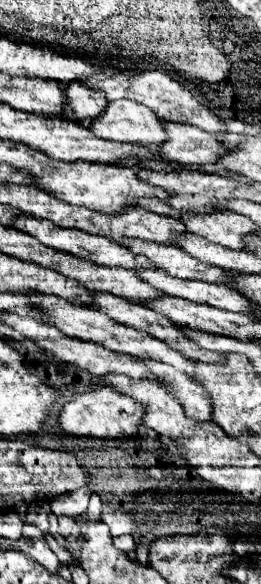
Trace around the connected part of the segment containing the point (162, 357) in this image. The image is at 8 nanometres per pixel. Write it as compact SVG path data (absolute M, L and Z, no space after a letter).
M36 295L34 301L36 301L36 305L40 305L44 309L42 321L58 327L60 331L64 331L70 337L92 341L92 343L98 343L98 345L110 349L110 351L126 353L126 355L132 355L132 357L138 357L138 359L152 359L152 361L168 363L168 365L174 365L174 367L178 367L180 371L184 371L186 375L192 375L192 377L196 373L192 361L186 359L180 351L168 347L164 341L148 335L146 331L138 331L138 329L126 327L122 323L116 323L114 319L108 319L108 315L104 315L102 311L90 309L90 307L76 307L74 303L68 303L64 299L56 299L56 297L50 297L50 295L48 297L46 295Z

